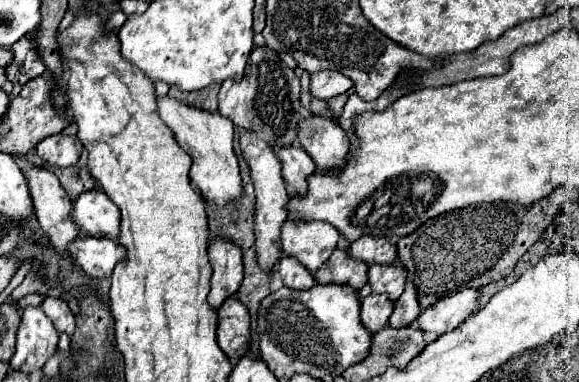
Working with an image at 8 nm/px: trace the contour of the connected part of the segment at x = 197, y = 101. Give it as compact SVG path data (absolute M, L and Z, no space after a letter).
M211 84L199 92L181 92L179 88L169 88L169 98L175 98L199 110L217 112L217 92L219 92L219 84Z

